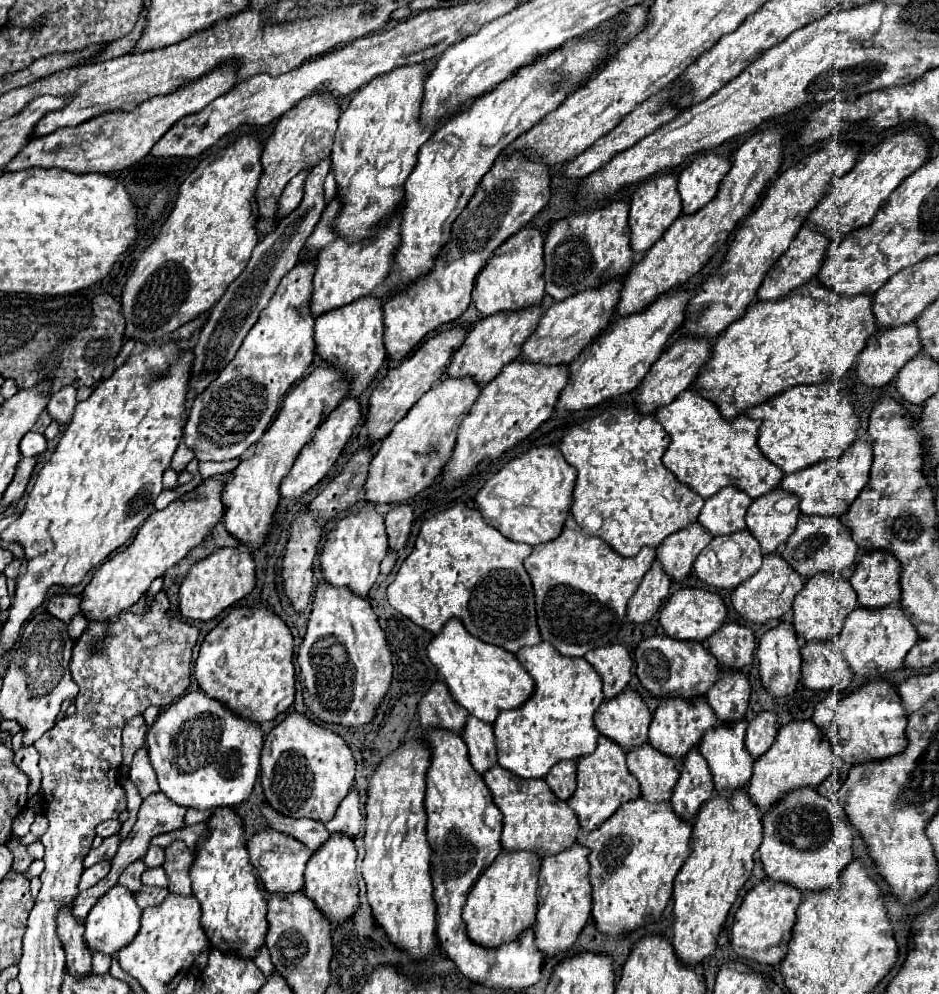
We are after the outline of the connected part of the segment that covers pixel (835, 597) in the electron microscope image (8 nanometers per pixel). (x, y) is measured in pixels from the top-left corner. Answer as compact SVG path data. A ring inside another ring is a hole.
M819 573L819 577L811 577L805 583L803 591L795 597L793 627L795 627L797 635L803 637L805 641L815 641L815 639L829 641L831 637L841 633L847 615L855 607L857 607L857 593L849 585L849 581L845 581L843 577L831 577L831 573Z

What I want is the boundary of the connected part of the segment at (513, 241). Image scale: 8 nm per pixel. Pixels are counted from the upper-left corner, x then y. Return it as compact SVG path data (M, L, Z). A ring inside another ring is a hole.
M525 227L515 233L515 237L509 237L499 249L495 249L475 283L475 307L483 317L503 311L519 311L543 303L543 241L545 235L539 229Z

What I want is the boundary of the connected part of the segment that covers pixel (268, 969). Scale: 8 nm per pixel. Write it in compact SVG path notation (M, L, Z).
M263 947L261 951L259 951L259 955L255 957L255 965L259 967L259 971L265 975L265 977L269 977L271 973L273 973L273 965L271 965L271 959L269 959L269 951Z

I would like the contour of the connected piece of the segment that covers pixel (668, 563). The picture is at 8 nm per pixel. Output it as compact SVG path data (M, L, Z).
M699 523L689 525L659 545L657 561L673 581L683 581L689 575L693 561L711 539L713 537Z

